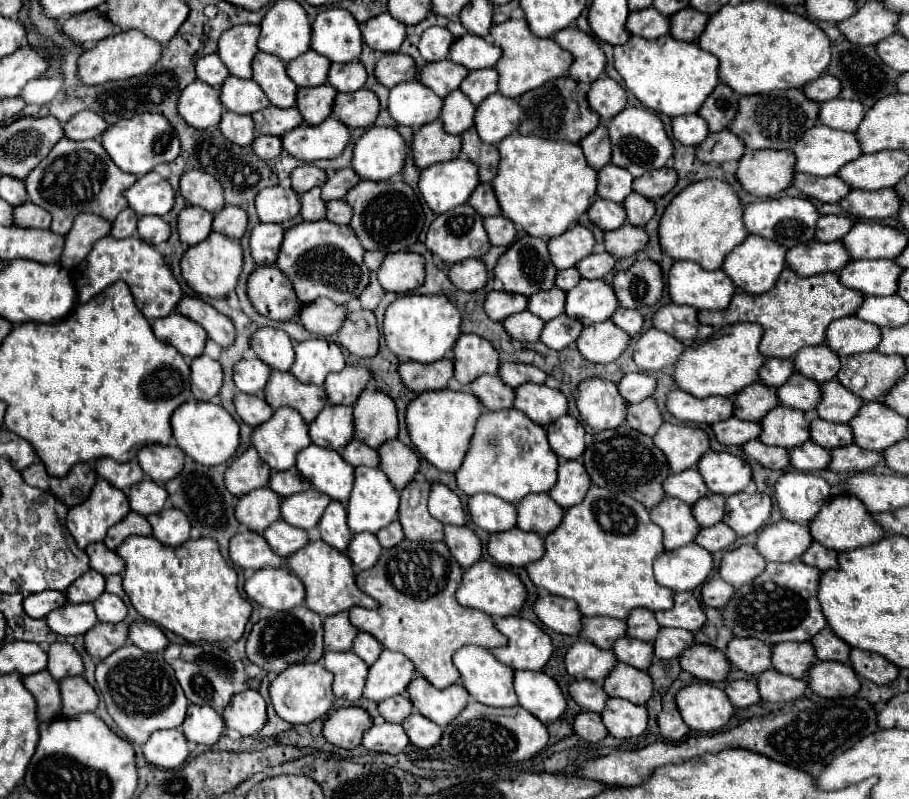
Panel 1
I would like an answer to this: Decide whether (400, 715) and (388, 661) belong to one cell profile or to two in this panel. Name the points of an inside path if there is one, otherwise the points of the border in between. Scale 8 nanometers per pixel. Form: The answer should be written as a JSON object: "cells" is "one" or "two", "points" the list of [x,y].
{"cells":"two","points":[[378,703],[386,699],[401,694],[405,694]]}

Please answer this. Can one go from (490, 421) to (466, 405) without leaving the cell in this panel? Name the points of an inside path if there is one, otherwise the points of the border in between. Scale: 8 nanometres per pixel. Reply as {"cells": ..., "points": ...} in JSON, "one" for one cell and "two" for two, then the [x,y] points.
{"cells":"two","points":[[454,473],[463,463],[470,439],[473,437],[478,415],[484,413],[484,409]]}

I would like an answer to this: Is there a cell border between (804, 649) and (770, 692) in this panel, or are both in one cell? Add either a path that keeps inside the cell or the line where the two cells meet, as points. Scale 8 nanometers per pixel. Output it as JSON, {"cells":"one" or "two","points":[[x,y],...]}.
{"cells":"two","points":[[772,669],[777,670],[777,672],[780,672],[781,674],[786,674],[787,676],[790,676],[794,679],[806,679]]}

